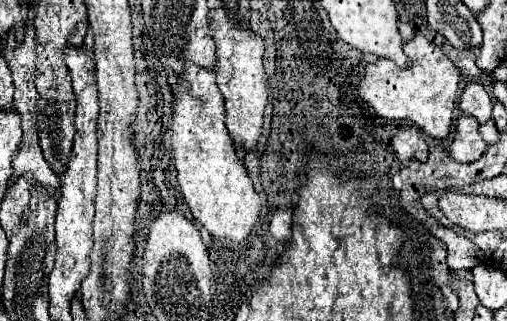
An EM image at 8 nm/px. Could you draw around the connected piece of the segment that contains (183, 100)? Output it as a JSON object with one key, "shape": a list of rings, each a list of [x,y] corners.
{"shape":[[[186,63],[184,77],[178,79],[174,87],[172,115],[172,149],[182,195],[192,211],[194,221],[212,237],[248,245],[260,217],[260,197],[252,187],[244,165],[236,157],[232,139],[222,119],[224,99],[216,85],[214,71]]]}

